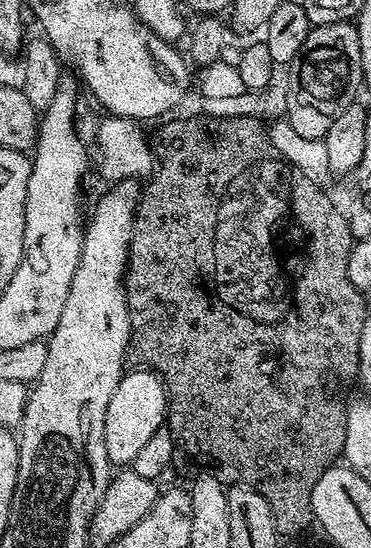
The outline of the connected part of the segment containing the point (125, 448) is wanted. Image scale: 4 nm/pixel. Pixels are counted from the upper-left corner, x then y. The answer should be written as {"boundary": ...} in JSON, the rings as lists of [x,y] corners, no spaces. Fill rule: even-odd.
{"boundary":[[[148,368],[143,369],[129,369],[121,377],[118,388],[114,388],[114,396],[110,396],[110,408],[106,408],[106,452],[108,459],[120,468],[131,464],[134,456],[138,456],[138,451],[150,440],[150,436],[154,436],[154,432],[158,432],[158,428],[166,422],[168,391],[159,374]]]}

